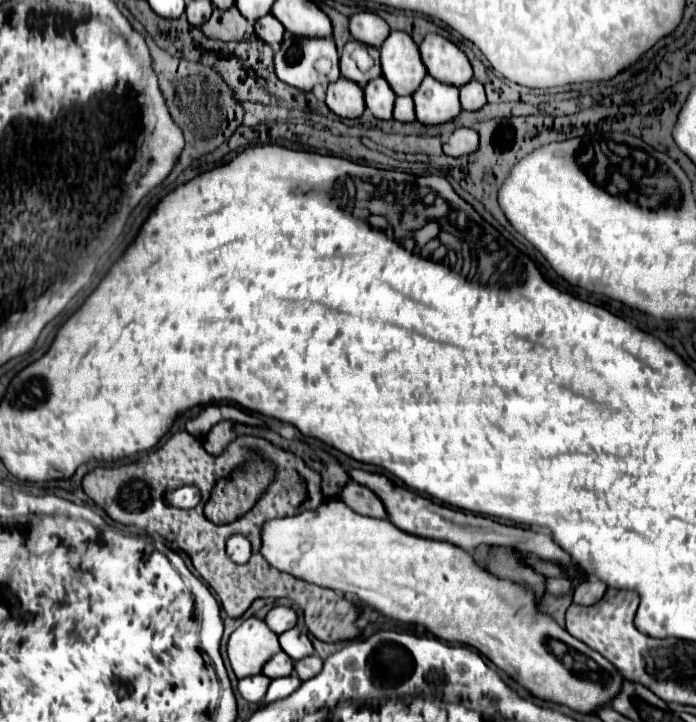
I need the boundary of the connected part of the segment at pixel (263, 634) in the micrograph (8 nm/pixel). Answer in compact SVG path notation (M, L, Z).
M252 616L232 632L226 650L236 678L246 678L260 674L266 660L280 652L280 644L266 622Z

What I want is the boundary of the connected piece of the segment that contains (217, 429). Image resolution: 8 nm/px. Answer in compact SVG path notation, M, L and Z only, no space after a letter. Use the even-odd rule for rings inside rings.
M218 422L216 426L212 426L212 430L208 432L202 446L210 456L220 456L220 452L226 448L226 444L230 444L236 436L238 434L236 434L234 422Z

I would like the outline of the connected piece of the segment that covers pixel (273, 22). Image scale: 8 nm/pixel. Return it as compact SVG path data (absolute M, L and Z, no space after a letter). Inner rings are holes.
M272 14L262 16L254 24L254 28L256 28L256 36L260 40L264 40L266 44L272 44L272 46L278 46L280 40L282 40L282 34L284 34L284 26Z

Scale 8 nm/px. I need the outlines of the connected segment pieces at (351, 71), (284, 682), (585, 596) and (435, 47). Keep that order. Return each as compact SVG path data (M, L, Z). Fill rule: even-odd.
M348 42L344 46L344 50L340 54L340 72L342 72L344 78L348 78L348 80L352 80L352 82L356 82L360 86L364 86L368 80L372 80L372 78L376 78L376 76L382 74L380 72L380 54L378 54L378 50L374 46L366 46L366 52L372 56L374 64L368 70L360 70L356 58L352 56L354 48L356 48L356 42Z
M290 674L290 676L286 676L286 678L276 678L276 680L272 680L270 686L268 686L268 692L266 692L264 700L262 700L262 704L270 704L270 702L274 702L274 700L280 700L280 698L290 696L300 684L302 684L302 682L300 682L300 678L298 678L296 674Z
M590 578L586 584L580 584L574 590L574 604L580 604L580 606L594 604L604 596L604 592L606 592L606 586L602 586L602 582Z
M440 34L424 36L420 44L420 56L428 74L440 82L460 86L472 80L472 66L466 54Z

